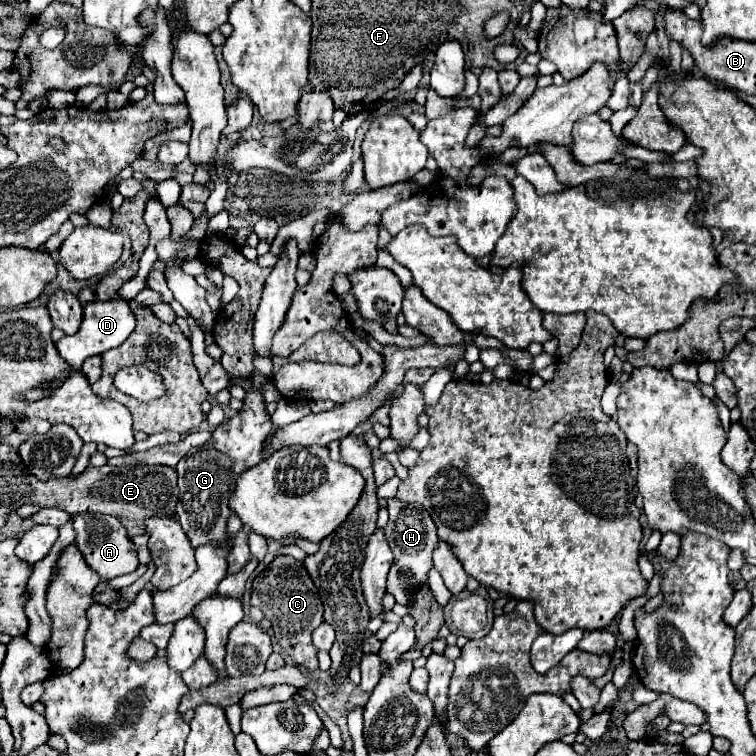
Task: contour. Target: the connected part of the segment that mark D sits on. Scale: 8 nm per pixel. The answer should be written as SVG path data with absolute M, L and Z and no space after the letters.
M106 300L106 302L90 302L84 308L84 320L80 330L74 336L62 336L56 342L56 350L60 354L60 358L70 366L70 370L78 372L84 364L86 358L90 356L100 356L102 352L120 346L134 330L134 316L128 308L126 300Z

